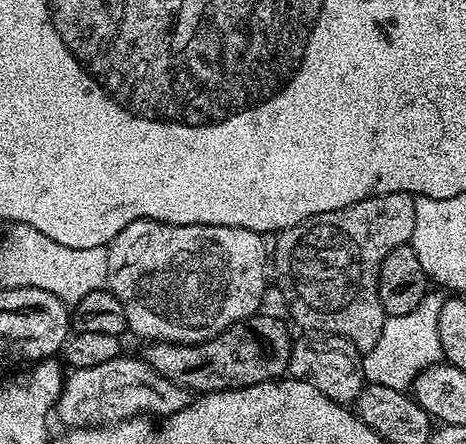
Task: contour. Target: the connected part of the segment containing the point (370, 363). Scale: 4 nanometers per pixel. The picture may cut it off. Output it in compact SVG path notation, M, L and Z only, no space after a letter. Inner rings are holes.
M429 291L422 299L422 303L418 303L418 307L414 307L414 311L410 311L410 315L398 315L385 320L382 335L378 335L378 343L372 349L367 350L362 357L364 379L367 384L381 385L382 387L393 385L395 389L407 390L420 372L432 365L441 364L444 348L442 347L442 339L438 337L438 315L442 311L444 303L443 296L439 297L436 291Z

